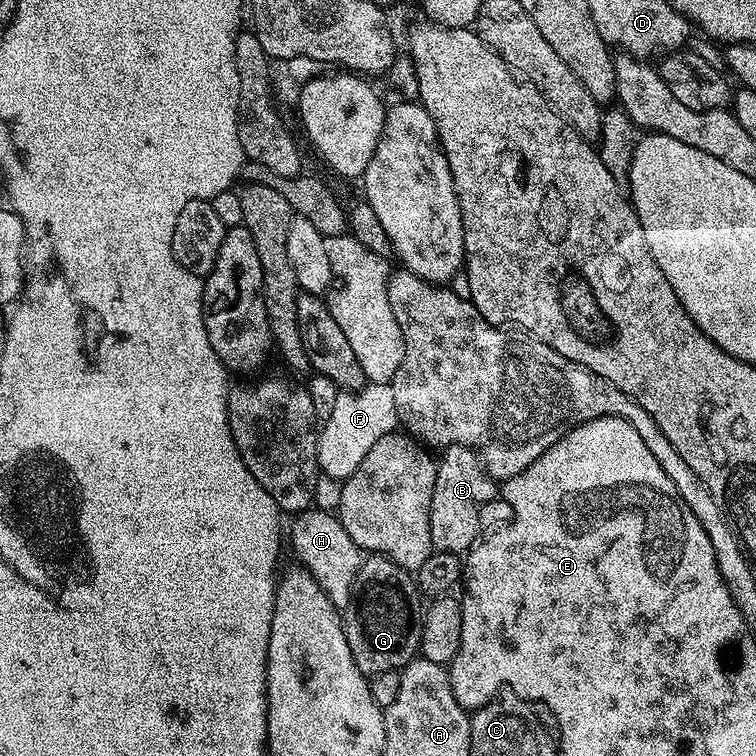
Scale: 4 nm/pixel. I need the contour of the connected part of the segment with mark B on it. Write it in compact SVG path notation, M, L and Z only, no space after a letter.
M454 444L451 448L443 449L436 465L436 481L434 482L434 494L430 502L430 538L432 547L437 552L467 553L473 544L477 543L476 531L480 528L480 511L491 502L497 499L498 484L489 476L484 465L480 463L479 456L471 448L464 448L460 444Z

